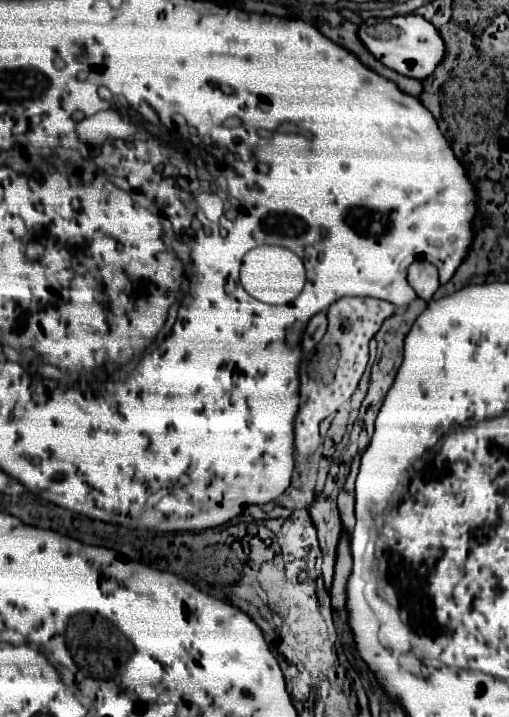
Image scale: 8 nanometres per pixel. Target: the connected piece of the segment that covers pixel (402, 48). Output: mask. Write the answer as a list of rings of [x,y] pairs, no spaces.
[[[396,15],[382,21],[370,17],[360,23],[358,37],[378,61],[406,77],[424,79],[432,75],[432,69],[444,59],[444,41],[440,41],[440,33],[436,33],[430,21],[422,21],[420,15]]]

